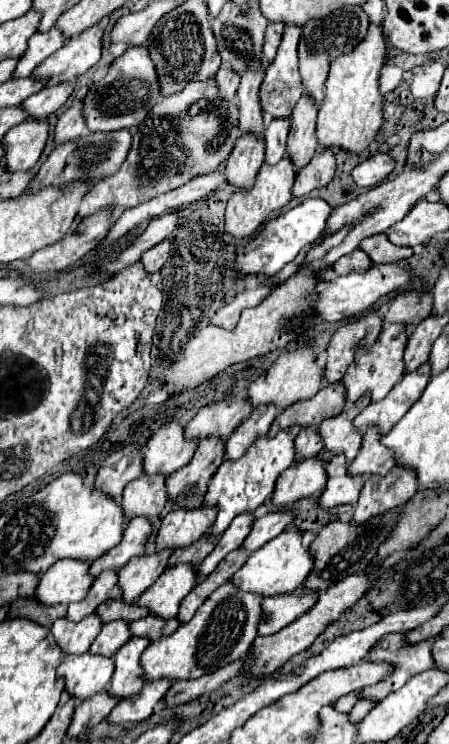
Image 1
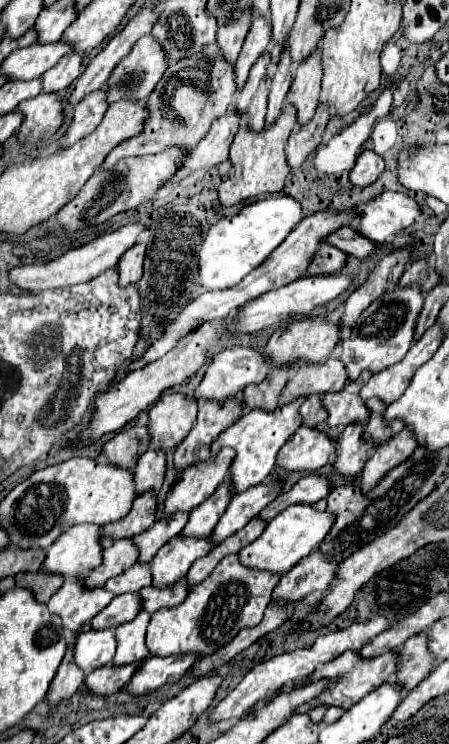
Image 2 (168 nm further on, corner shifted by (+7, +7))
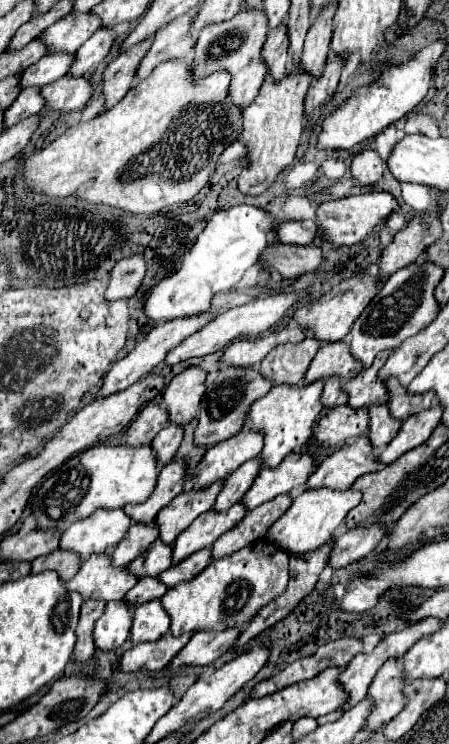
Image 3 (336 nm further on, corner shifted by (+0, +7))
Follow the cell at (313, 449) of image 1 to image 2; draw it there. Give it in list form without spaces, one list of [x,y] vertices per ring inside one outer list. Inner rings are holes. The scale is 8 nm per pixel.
[[[312,394],[304,400],[304,404],[300,406],[300,416],[304,426],[314,428],[316,424],[326,420],[326,408],[322,408],[322,396],[320,394]]]

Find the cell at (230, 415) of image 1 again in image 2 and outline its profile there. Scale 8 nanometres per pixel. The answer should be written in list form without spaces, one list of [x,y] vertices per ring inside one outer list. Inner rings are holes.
[[[242,346],[226,348],[212,358],[194,396],[226,400],[228,396],[242,392],[248,384],[260,384],[268,370],[270,364],[262,360],[260,350]]]

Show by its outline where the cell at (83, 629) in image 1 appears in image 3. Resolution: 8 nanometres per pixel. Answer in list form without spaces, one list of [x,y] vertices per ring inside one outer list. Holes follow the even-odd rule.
[[[89,556],[65,588],[69,592],[79,592],[83,600],[121,602],[135,584],[137,580],[133,580],[125,568],[113,568],[109,564],[109,556]]]

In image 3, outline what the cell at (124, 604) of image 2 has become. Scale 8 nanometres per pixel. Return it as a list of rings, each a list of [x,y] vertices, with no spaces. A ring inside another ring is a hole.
[[[153,578],[153,580],[139,580],[139,582],[127,592],[127,596],[123,598],[123,602],[135,608],[135,606],[141,606],[141,604],[145,604],[145,602],[151,602],[151,600],[161,598],[165,592],[167,592],[165,586],[163,586],[157,578]]]

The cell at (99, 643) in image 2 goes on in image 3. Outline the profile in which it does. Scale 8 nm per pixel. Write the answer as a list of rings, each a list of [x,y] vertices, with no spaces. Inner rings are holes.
[[[125,602],[107,604],[105,614],[97,620],[95,630],[93,630],[97,650],[101,650],[101,652],[119,650],[125,644],[125,640],[129,638],[131,620],[133,620],[131,608]]]

